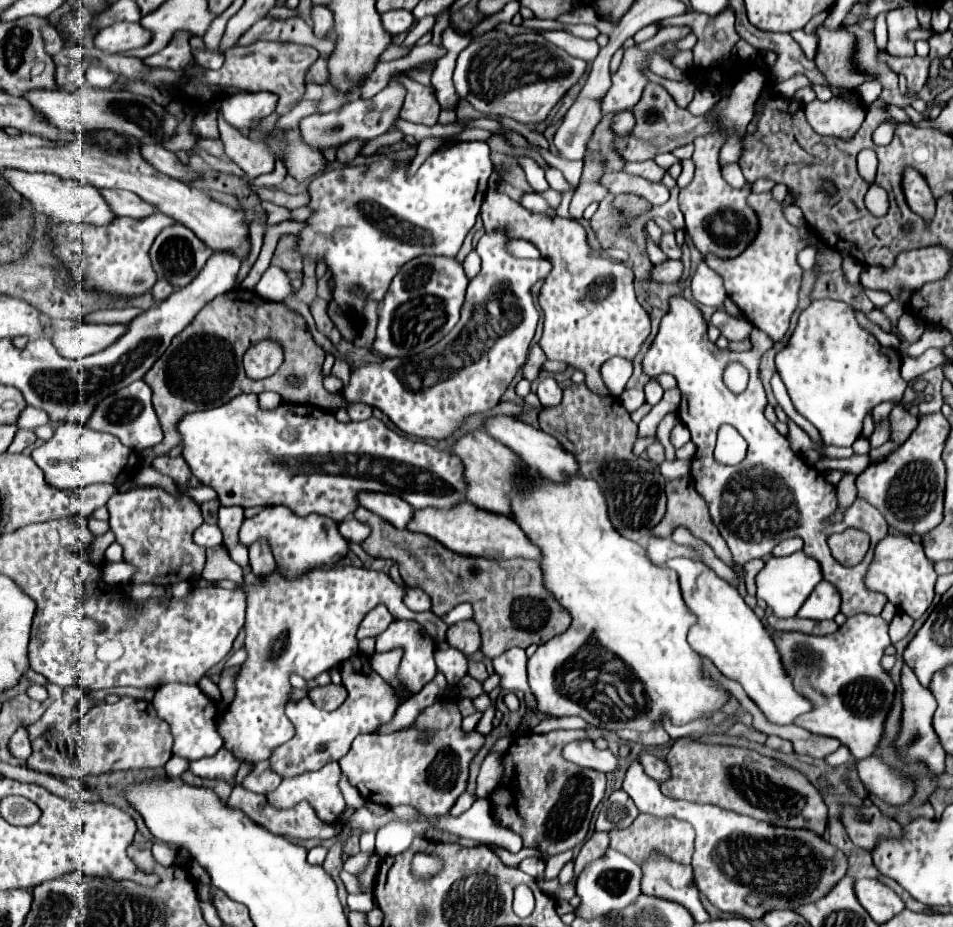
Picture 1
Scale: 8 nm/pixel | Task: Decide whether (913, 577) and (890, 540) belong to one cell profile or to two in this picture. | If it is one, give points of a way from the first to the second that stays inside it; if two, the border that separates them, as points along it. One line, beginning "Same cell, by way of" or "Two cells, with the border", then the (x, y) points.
Same cell, by way of (897, 563)

